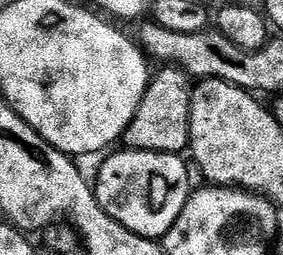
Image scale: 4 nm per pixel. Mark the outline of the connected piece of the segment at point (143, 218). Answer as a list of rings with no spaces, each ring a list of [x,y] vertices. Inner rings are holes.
[[[125,148],[123,152],[103,158],[96,181],[94,177],[96,202],[122,227],[143,237],[163,239],[190,196],[185,158],[175,153],[147,153],[141,149]]]

